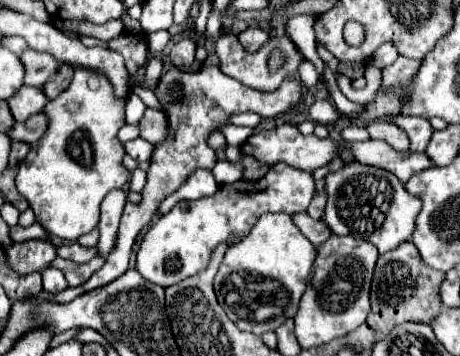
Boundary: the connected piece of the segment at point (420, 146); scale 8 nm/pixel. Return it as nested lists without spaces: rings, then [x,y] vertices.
[[[394,116],[394,124],[398,124],[410,138],[410,150],[412,152],[424,152],[434,128],[426,118],[412,118],[412,116]]]

